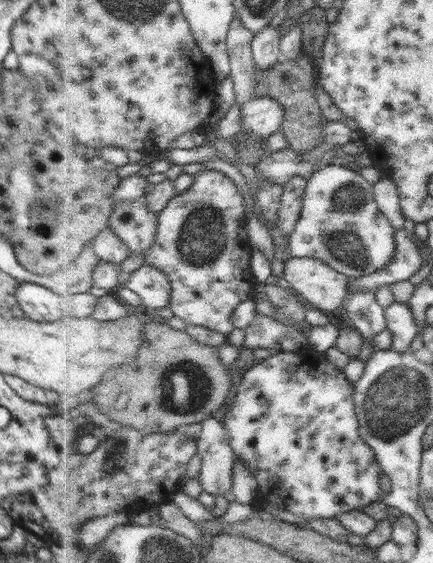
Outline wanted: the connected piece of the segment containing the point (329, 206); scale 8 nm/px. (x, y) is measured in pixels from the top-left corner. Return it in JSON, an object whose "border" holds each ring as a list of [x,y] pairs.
{"border":[[[325,163],[309,180],[305,193],[304,211],[296,231],[289,241],[291,258],[321,259],[337,271],[350,277],[350,283],[355,284],[359,278],[383,271],[392,265],[397,252],[396,232],[388,216],[380,209],[376,199],[375,183],[367,181],[361,172],[349,169],[341,163]]]}

